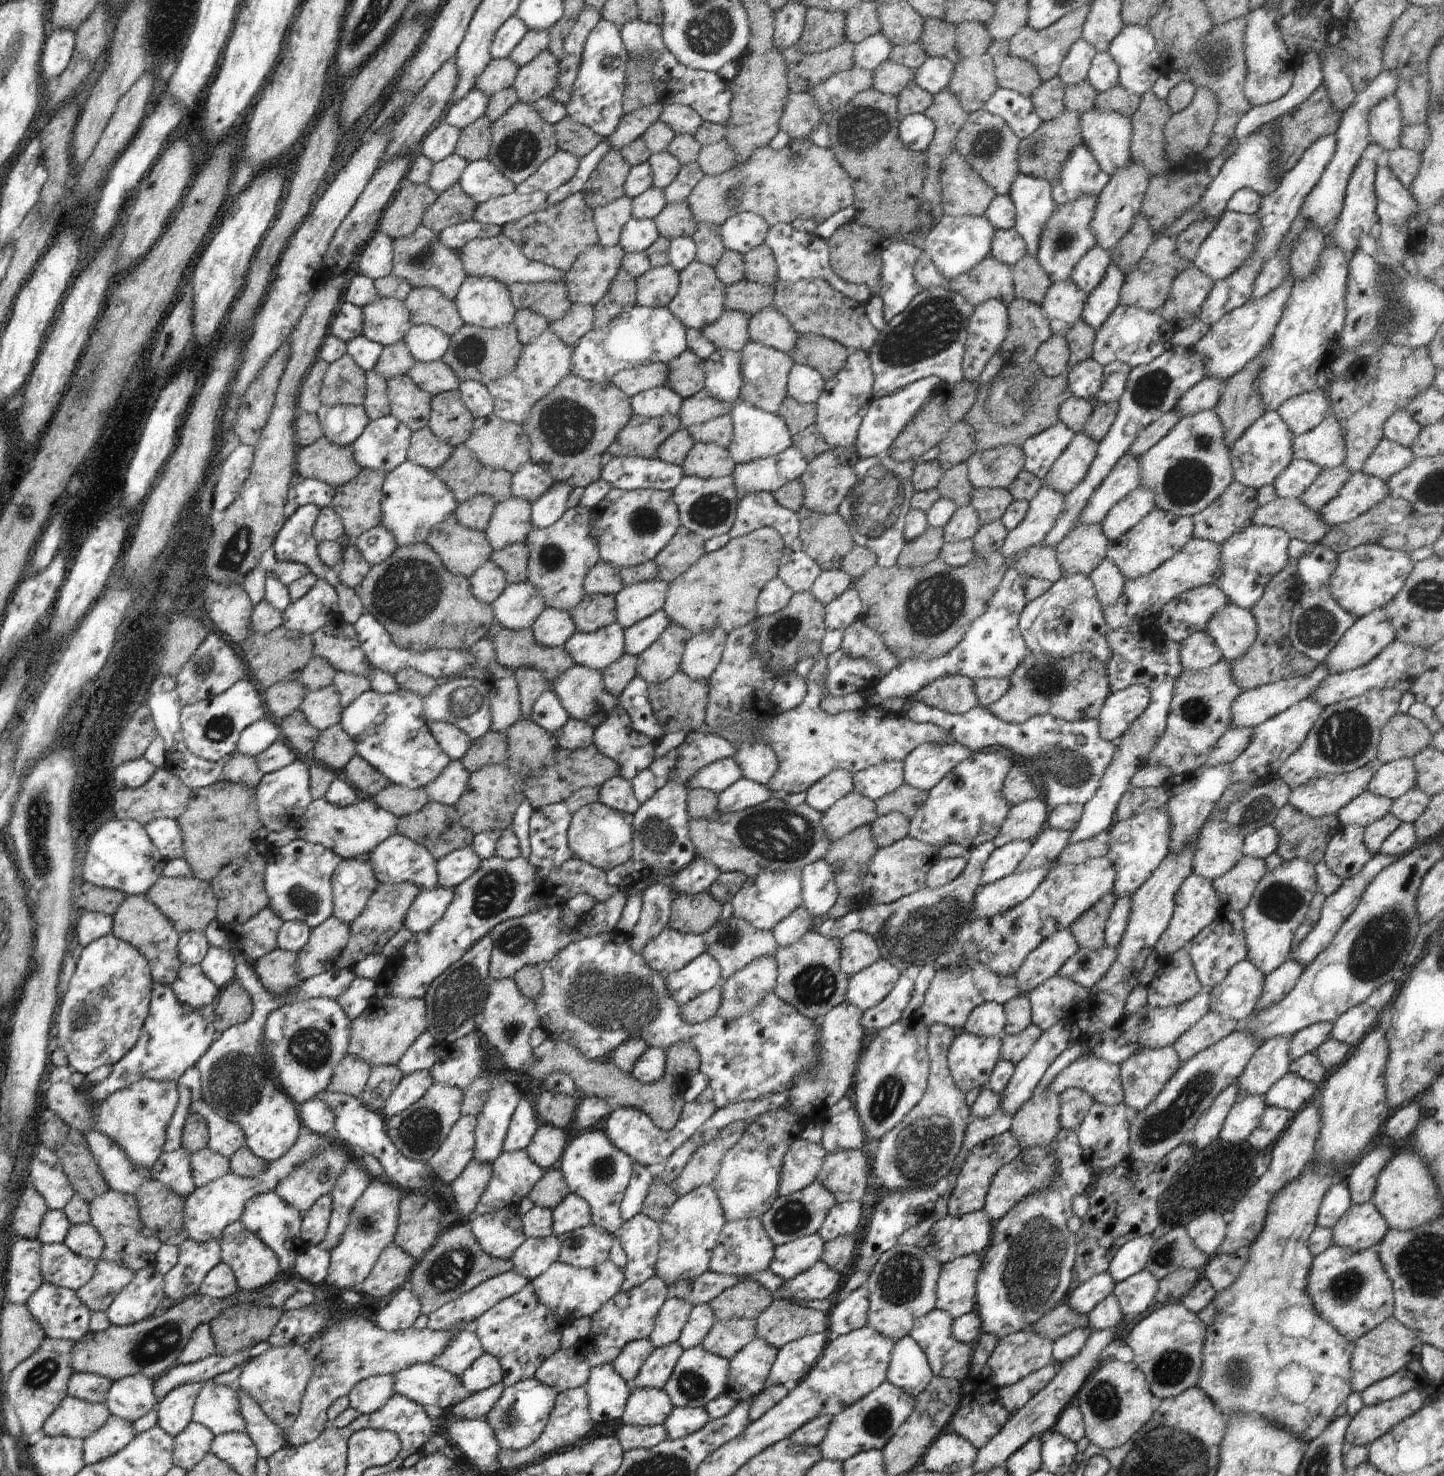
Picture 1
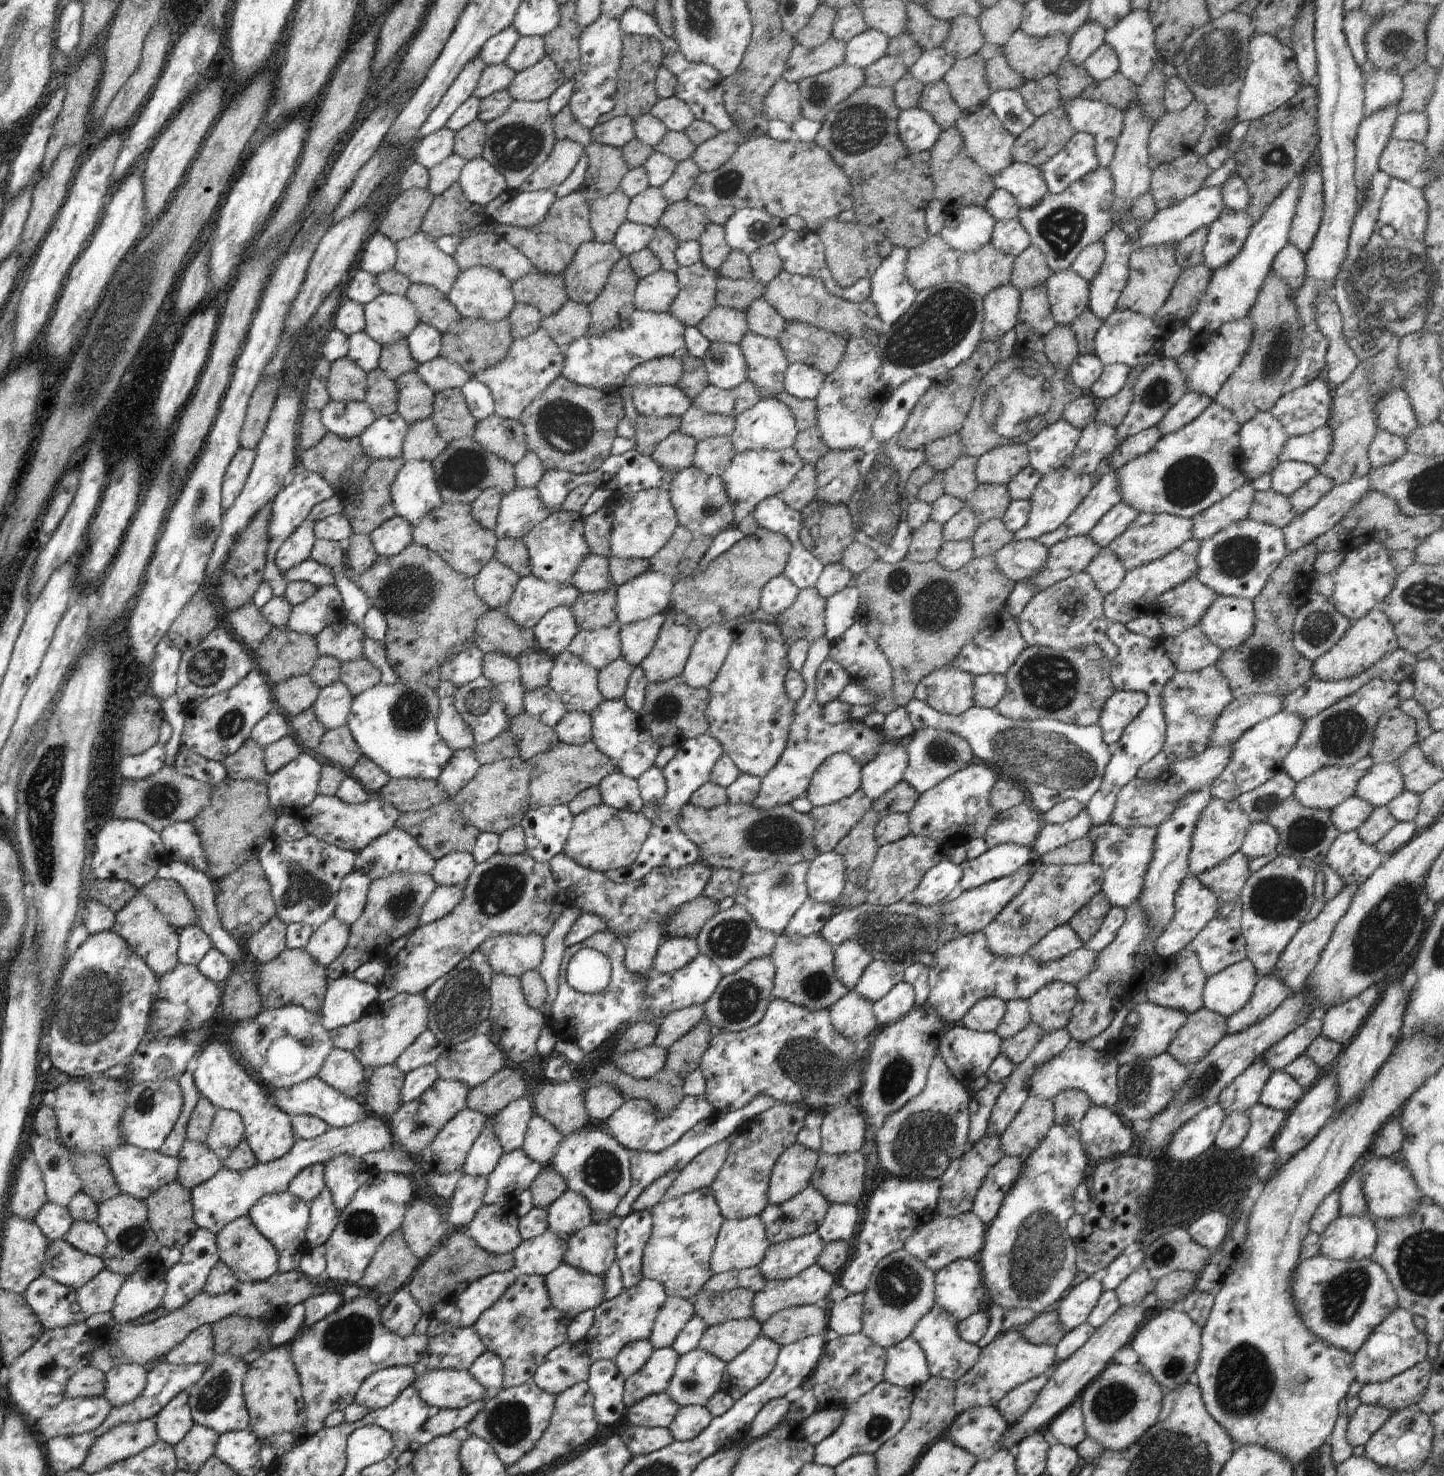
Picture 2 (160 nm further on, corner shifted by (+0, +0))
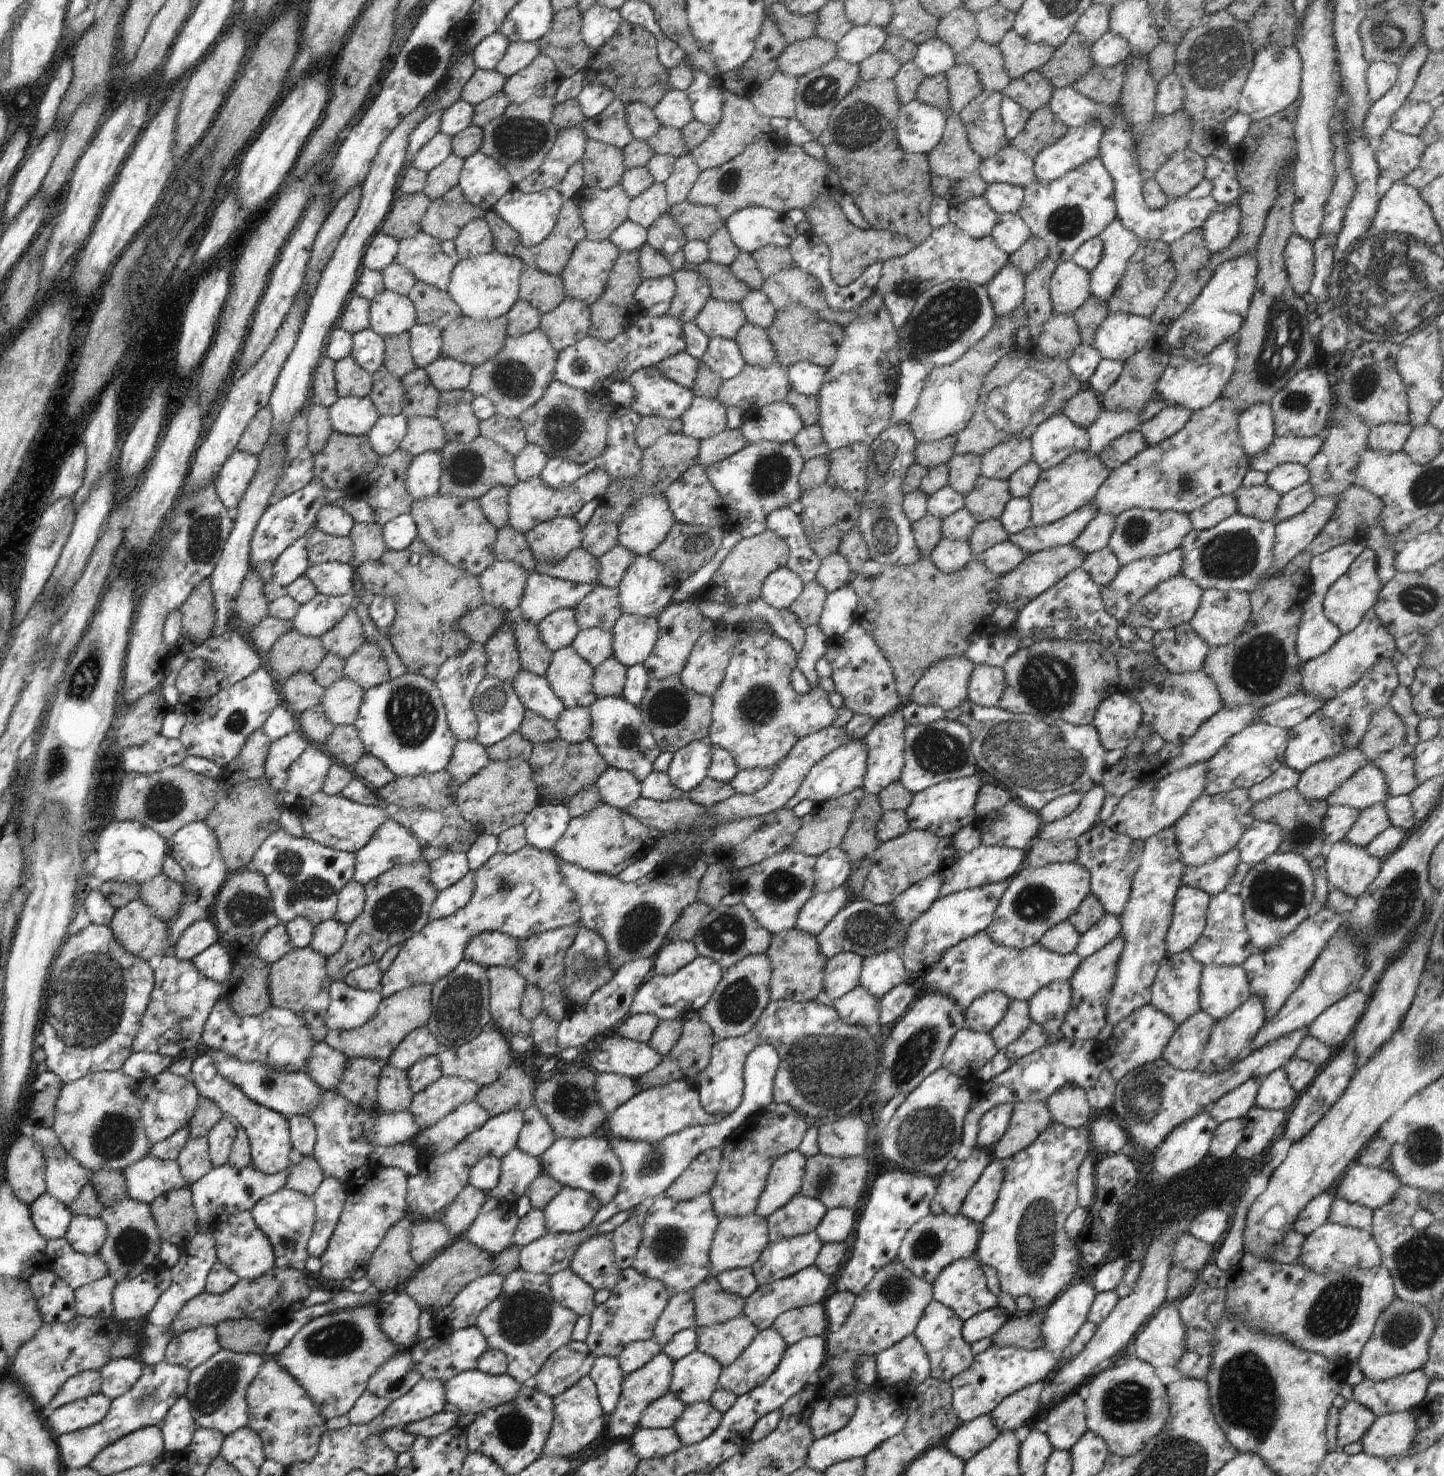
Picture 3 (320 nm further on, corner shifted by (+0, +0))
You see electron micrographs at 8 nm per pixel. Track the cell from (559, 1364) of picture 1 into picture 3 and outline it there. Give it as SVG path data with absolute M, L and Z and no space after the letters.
M570 1341L561 1346L556 1352L553 1352L542 1365L540 1372L537 1372L531 1379L524 1384L533 1389L545 1392L548 1396L554 1398L562 1394L567 1388L576 1384L578 1380L585 1377L592 1370L597 1356L588 1348L588 1345L582 1341Z

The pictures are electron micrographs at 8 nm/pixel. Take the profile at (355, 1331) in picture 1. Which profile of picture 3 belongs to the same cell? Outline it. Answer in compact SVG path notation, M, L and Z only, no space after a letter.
M366 1305L355 1309L342 1309L312 1319L294 1335L286 1348L273 1356L274 1360L302 1385L312 1399L318 1414L325 1421L346 1415L367 1388L367 1382L376 1369L391 1356L404 1350L395 1345L379 1327L379 1315L376 1305Z

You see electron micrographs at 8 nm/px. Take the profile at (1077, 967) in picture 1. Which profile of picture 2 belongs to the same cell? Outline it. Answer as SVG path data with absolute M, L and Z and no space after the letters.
M978 931L946 943L933 954L926 1004L949 1026L954 1026L980 999L998 997L1004 1002L1026 1000L1039 988L1054 981L1076 984L1090 974L1094 963L1097 963L1097 954L1084 946L1064 958L1045 963L1039 963L1029 953L1017 957L999 957L988 948L984 933Z

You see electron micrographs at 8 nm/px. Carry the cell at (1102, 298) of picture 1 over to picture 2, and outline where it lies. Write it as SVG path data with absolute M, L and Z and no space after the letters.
M1114 225L1101 240L1105 246L1105 259L1096 276L1089 282L1089 306L1099 319L1106 320L1110 313L1117 309L1117 302L1126 286L1129 275L1129 258L1136 246L1129 239L1129 236L1118 226Z

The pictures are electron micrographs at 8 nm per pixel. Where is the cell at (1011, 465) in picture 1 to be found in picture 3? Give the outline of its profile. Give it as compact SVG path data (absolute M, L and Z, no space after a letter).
M1014 436L1000 443L982 457L981 474L989 479L1006 479L1033 460L1031 440Z

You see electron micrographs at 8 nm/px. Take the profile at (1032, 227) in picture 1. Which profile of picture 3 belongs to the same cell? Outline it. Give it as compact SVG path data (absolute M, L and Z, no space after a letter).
M1012 144L1001 148L996 155L981 159L979 175L988 183L1008 183L1025 189L1036 180L1034 161Z

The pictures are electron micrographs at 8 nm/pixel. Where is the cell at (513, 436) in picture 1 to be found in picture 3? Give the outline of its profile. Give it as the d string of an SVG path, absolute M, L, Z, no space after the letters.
M496 413L489 419L479 421L479 431L484 438L495 442L513 457L529 443L519 418L507 419Z

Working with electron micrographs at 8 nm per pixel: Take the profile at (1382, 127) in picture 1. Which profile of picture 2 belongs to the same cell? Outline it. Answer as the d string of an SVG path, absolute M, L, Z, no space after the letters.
M1380 68L1363 71L1362 74L1366 117L1394 103L1397 104L1401 99L1403 93L1402 76Z

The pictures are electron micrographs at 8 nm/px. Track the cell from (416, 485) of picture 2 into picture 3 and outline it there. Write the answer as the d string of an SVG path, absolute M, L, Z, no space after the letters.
M428 451L413 458L407 472L406 486L413 502L439 492L443 469L442 451Z

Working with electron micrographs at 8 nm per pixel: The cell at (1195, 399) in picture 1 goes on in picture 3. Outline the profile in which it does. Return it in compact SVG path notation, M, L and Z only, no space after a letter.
M1174 405L1158 411L1154 417L1141 424L1139 430L1148 446L1154 446L1179 430L1182 430L1191 417L1191 410Z

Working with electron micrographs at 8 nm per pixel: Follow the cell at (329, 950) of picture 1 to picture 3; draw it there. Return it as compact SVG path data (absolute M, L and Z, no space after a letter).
M336 919L322 921L318 926L314 927L309 946L327 959L335 952L338 952L342 944L344 944L348 927L349 925L338 922Z

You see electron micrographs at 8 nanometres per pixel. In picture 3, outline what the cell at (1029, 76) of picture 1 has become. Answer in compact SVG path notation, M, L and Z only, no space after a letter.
M977 38L963 53L955 54L956 65L970 65L976 69L980 82L988 90L1002 92L1012 80L1004 68L1004 57L997 45Z

